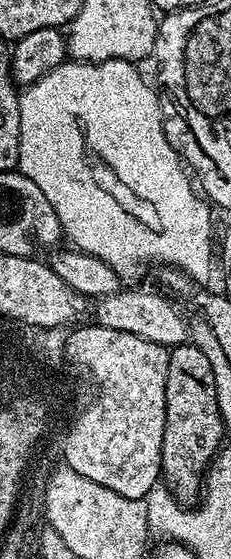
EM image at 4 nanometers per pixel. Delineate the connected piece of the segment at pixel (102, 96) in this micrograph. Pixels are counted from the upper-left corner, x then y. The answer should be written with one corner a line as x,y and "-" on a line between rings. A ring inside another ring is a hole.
109,59
98,62
97,67
67,68
60,67
49,71
44,77
37,79
37,83
26,86
19,93
21,139
19,140
18,172
33,179
33,183
37,183
37,187
41,187
41,191
45,194
45,199
49,199
53,211
57,211
57,219
63,228
64,238
74,248
107,263
115,273
119,274
120,278
127,279
131,269
137,268
138,265
147,265
150,261
164,261
165,264
171,265
167,267
174,267
178,272
185,273
192,279
203,279
203,208
207,206
208,202
201,199
184,162
165,135
163,130
165,109
164,106
159,106
160,94
154,88
151,90
147,86
146,79
135,70
138,68
130,61

